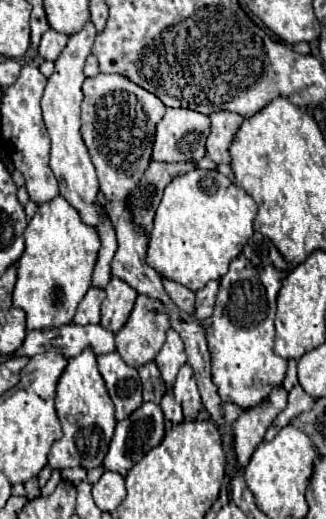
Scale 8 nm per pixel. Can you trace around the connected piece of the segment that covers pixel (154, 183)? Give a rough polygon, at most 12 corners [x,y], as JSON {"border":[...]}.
{"border":[[150,162],[126,198],[132,222],[144,234],[168,182],[194,162]]}

